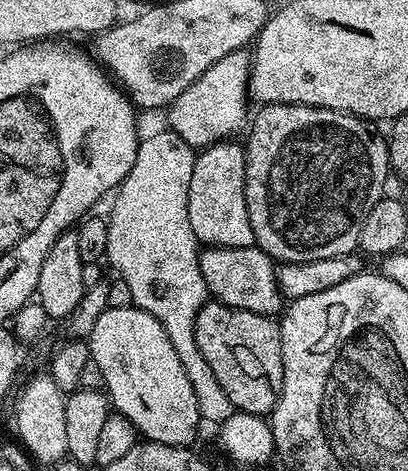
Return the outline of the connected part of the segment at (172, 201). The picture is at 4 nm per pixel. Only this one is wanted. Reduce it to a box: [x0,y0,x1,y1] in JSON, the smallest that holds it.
[107,128,234,424]

